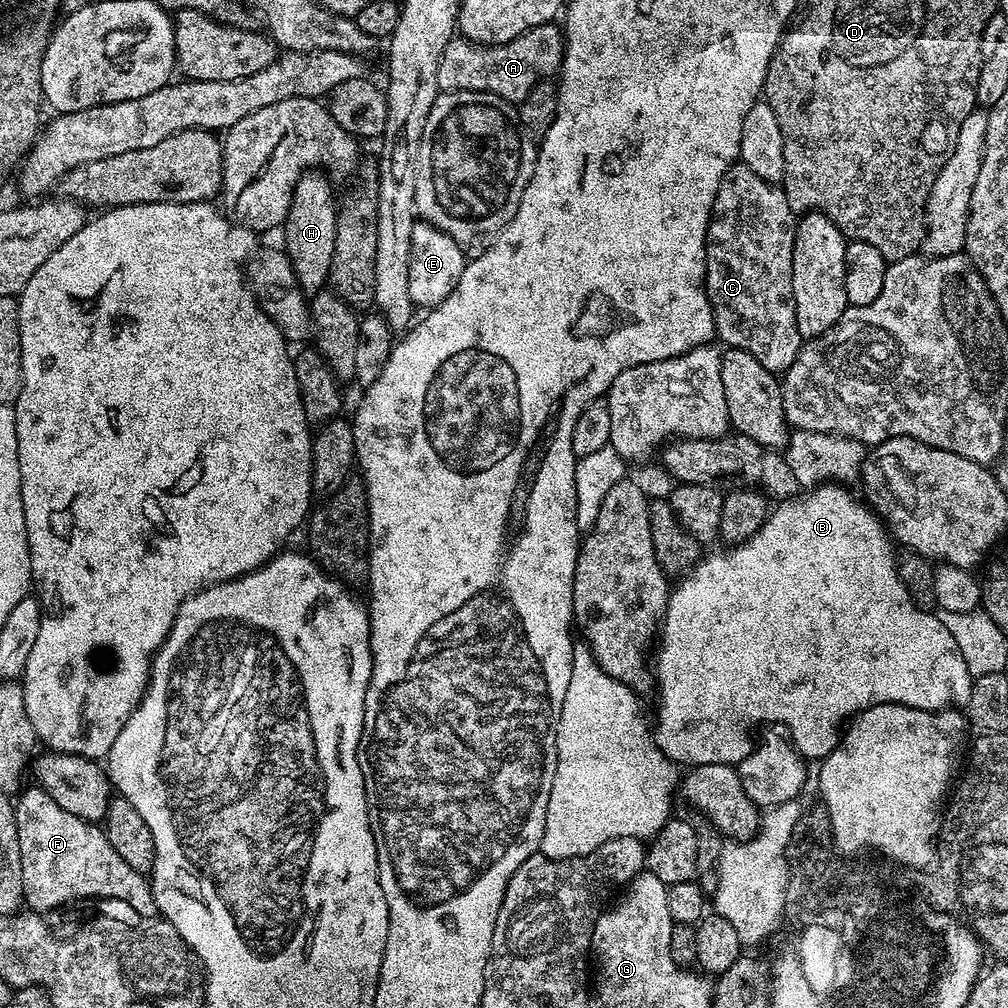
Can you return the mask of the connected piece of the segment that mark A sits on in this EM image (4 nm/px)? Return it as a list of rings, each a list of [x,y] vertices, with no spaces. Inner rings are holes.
[[[555,23],[534,26],[505,44],[471,44],[453,38],[438,58],[438,86],[441,92],[485,92],[509,102],[519,102],[541,80],[555,77],[564,61],[564,34]]]

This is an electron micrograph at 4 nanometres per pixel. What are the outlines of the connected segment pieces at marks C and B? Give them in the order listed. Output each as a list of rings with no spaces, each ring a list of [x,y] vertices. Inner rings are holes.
[[[737,162],[730,165],[722,182],[718,182],[712,221],[708,223],[706,234],[704,289],[708,292],[716,323],[716,336],[721,340],[719,343],[729,348],[746,350],[746,354],[754,354],[754,358],[758,358],[766,370],[777,374],[783,374],[796,361],[802,343],[792,285],[797,219],[790,202],[786,202],[783,187],[758,178],[750,166]]]
[[[824,482],[821,488],[806,493],[804,497],[801,495],[799,498],[777,503],[769,511],[763,526],[750,539],[735,546],[725,547],[725,552],[716,552],[713,556],[705,555],[695,568],[675,581],[674,587],[669,591],[668,605],[658,629],[660,649],[657,650],[656,656],[654,652],[654,688],[657,693],[660,691],[654,739],[668,759],[677,765],[739,765],[742,759],[740,748],[749,747],[748,731],[751,730],[752,724],[760,724],[763,720],[785,724],[791,743],[805,761],[820,762],[832,753],[834,746],[840,741],[842,725],[870,706],[901,704],[927,712],[943,712],[953,706],[967,705],[974,678],[970,670],[966,670],[966,658],[962,658],[962,650],[958,650],[954,634],[946,630],[943,619],[935,611],[923,612],[913,602],[896,569],[898,556],[895,551],[892,553],[894,544],[886,531],[884,521],[863,499],[855,500],[844,488],[847,487],[836,482]]]

